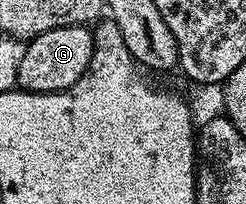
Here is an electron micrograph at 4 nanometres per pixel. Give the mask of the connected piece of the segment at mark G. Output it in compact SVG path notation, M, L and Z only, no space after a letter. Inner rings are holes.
M70 25L45 31L26 42L21 63L17 67L18 88L28 93L60 93L85 75L95 50L95 34L88 26Z

